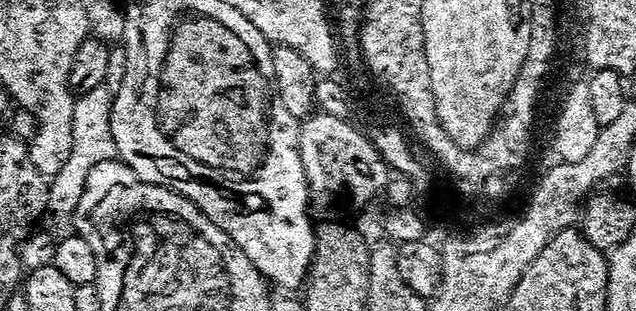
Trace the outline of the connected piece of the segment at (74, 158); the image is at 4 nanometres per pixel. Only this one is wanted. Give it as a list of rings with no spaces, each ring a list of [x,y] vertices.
[[[107,85],[90,88],[90,92],[79,95],[74,101],[74,144],[62,172],[58,172],[48,183],[47,217],[52,217],[56,226],[68,226],[73,221],[78,200],[86,188],[86,178],[95,166],[111,162],[117,157],[112,131],[113,91]]]

